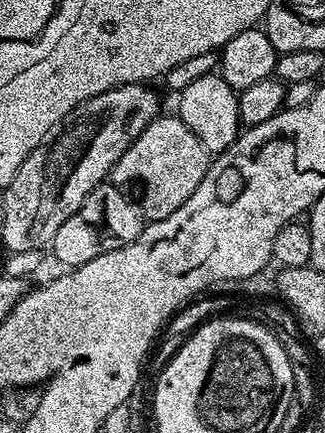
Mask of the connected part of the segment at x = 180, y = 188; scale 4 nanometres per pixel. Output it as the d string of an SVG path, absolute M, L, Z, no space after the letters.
M160 116L148 124L145 132L141 132L137 140L133 140L133 144L129 144L121 160L117 160L111 170L109 178L120 188L139 185L137 201L143 210L144 219L156 222L177 212L177 208L181 208L181 204L185 204L185 200L193 196L197 184L201 184L201 180L207 175L208 165L206 148L201 140L197 140L197 136L193 136L193 132L189 132L187 125L178 116Z

